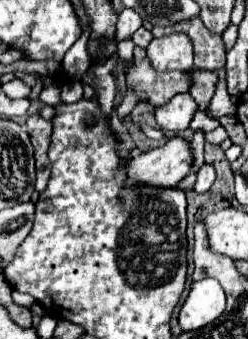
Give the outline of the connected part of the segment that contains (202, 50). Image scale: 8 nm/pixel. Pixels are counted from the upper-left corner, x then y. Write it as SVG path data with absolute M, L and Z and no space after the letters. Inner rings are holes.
M182 20L182 24L172 24L172 26L154 26L152 34L158 36L168 36L174 32L186 32L194 44L194 68L198 70L220 70L226 60L224 52L224 42L220 34L208 32L202 20Z

